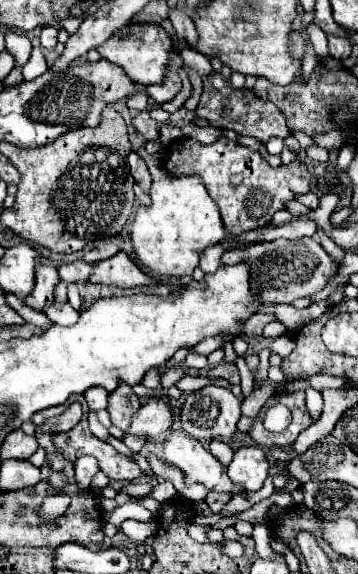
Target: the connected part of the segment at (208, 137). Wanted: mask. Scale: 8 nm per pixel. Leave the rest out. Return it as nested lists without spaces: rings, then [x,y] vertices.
[[[187,123],[187,125],[181,127],[181,131],[183,131],[185,137],[197,139],[199,143],[213,143],[215,139],[223,137],[223,133],[221,133],[217,127],[211,127],[211,125],[199,127],[199,125],[195,125],[195,123]]]

